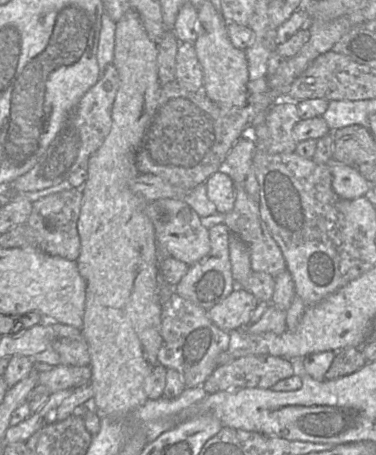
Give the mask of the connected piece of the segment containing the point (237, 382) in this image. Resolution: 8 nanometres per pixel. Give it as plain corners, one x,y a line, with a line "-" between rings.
247,355
217,366
203,388
207,394
239,388
269,389
293,375
290,359
273,355

